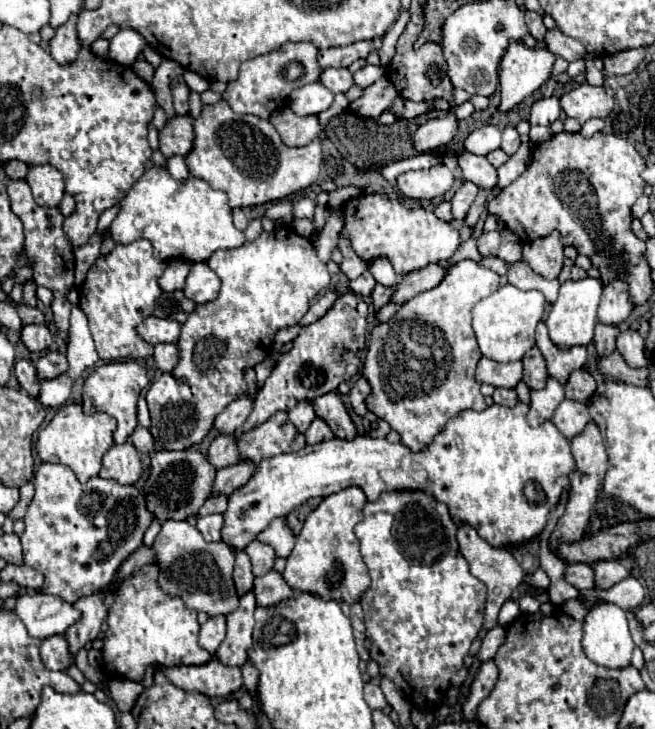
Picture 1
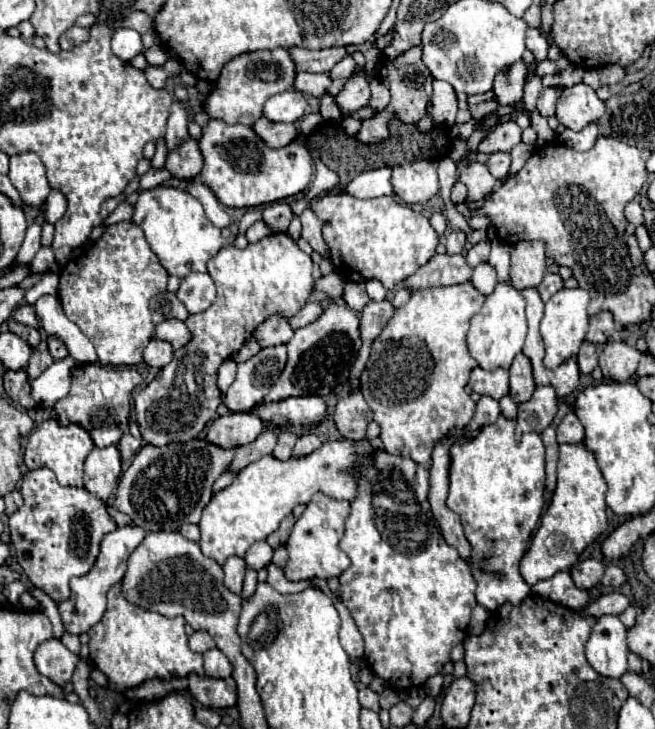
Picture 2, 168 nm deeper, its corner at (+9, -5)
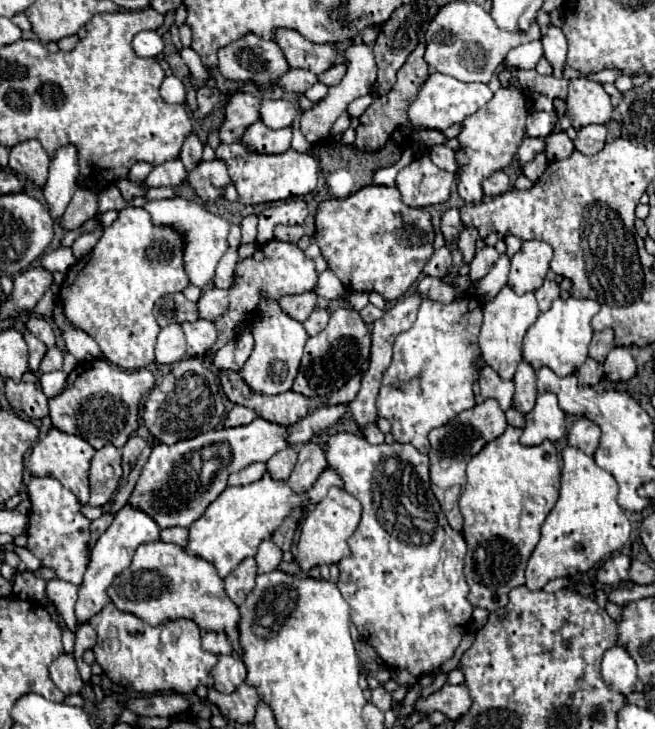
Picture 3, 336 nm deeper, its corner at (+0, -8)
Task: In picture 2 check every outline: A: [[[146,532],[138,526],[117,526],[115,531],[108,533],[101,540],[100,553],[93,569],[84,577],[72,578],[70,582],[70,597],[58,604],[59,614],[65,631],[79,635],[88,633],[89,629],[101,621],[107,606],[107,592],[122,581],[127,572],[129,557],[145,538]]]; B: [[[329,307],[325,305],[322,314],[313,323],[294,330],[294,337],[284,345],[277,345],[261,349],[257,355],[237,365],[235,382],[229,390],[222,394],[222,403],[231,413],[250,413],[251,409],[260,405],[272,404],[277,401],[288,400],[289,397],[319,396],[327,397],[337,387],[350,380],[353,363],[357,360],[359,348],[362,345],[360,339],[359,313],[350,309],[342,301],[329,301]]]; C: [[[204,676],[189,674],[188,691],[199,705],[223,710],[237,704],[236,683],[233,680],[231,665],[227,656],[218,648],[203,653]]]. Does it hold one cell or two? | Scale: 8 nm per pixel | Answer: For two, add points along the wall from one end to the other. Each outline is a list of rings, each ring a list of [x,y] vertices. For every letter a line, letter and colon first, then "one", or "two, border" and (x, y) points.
A: one
B: two, border (286, 344), (287, 358), (284, 367), (270, 389), (255, 404), (257, 406)
C: two, border (204, 676), (213, 676), (215, 678), (231, 676)

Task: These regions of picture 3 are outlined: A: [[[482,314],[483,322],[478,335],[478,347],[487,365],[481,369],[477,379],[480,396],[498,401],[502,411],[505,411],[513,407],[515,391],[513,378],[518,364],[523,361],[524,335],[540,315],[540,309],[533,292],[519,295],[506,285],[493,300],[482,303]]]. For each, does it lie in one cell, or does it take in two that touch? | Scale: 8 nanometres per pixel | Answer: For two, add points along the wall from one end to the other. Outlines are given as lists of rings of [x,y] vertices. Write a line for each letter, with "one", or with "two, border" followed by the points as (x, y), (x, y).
A: two, border (486, 365), (489, 365), (502, 379), (512, 380)

